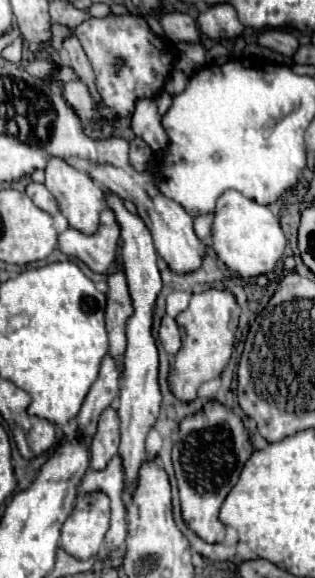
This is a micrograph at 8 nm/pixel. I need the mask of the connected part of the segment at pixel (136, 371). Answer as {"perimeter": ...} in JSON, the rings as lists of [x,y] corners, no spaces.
{"perimeter":[[[105,190],[105,202],[113,210],[117,224],[121,228],[121,256],[123,256],[123,266],[125,266],[125,276],[129,284],[129,294],[133,302],[133,316],[125,324],[127,332],[127,348],[123,354],[123,372],[119,380],[121,388],[121,406],[119,406],[119,420],[121,420],[121,444],[119,444],[119,456],[123,460],[125,468],[125,478],[127,478],[127,492],[133,492],[135,482],[137,482],[137,470],[139,466],[147,460],[147,450],[145,450],[145,438],[149,428],[155,424],[159,416],[159,406],[161,406],[161,386],[159,386],[159,352],[157,344],[153,338],[153,308],[155,300],[161,292],[161,274],[159,274],[159,262],[157,254],[153,248],[153,238],[145,222],[137,216],[131,214],[125,206],[123,200],[115,194],[109,194]]]}

